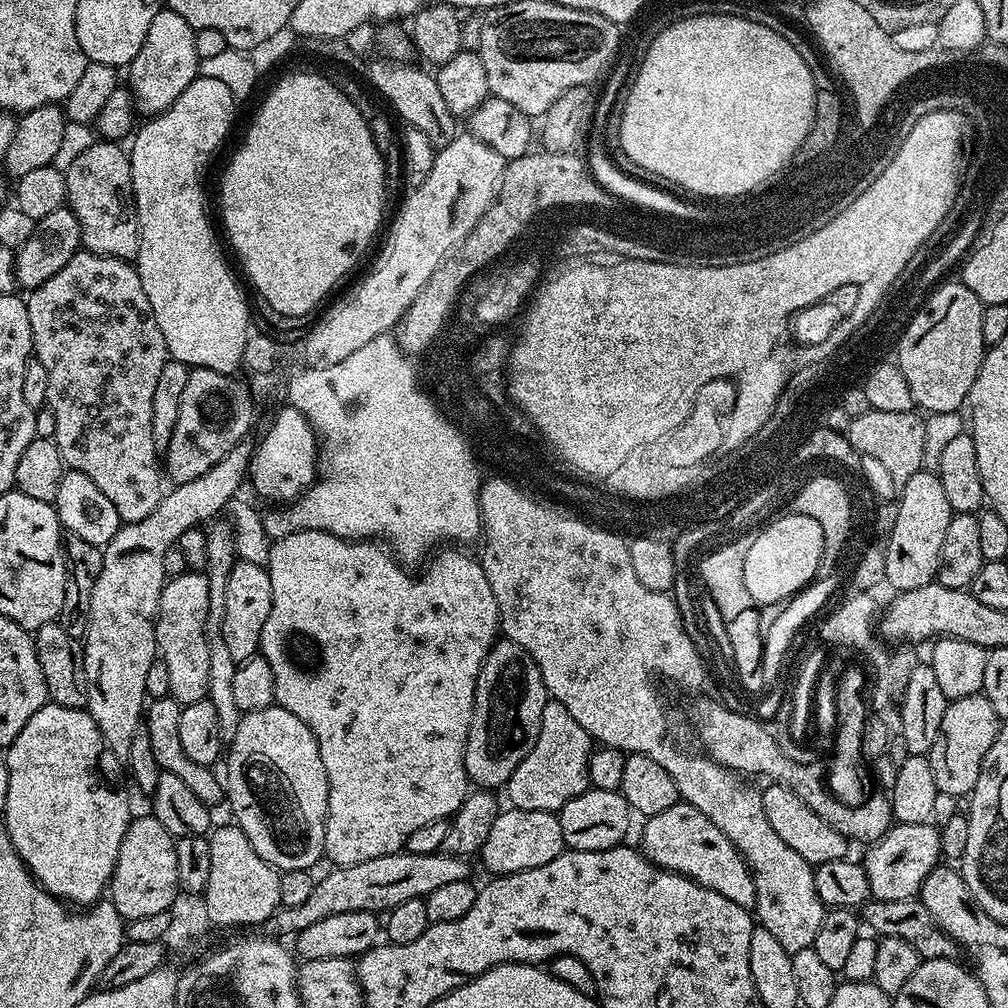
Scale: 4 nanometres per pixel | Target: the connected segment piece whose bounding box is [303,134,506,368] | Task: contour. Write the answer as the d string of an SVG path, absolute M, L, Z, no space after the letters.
M471 134L456 135L454 142L435 153L425 181L407 193L409 196L401 202L388 233L387 228L383 233L384 241L382 236L368 273L315 317L316 325L304 340L303 363L307 367L334 366L334 362L350 358L354 350L362 350L366 342L374 342L374 338L395 329L410 302L430 282L430 274L459 248L496 199L505 163L498 150Z

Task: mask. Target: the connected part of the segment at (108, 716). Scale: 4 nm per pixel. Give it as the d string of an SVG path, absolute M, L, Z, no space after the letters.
M245 438L239 440L237 444L226 454L226 458L222 458L222 462L218 462L214 466L210 466L210 470L206 470L206 474L202 474L198 478L194 478L185 484L177 484L171 490L172 493L161 495L158 506L154 506L154 510L150 514L146 514L146 518L142 518L133 524L124 524L118 534L114 534L114 538L109 544L103 545L104 561L102 562L102 570L98 574L98 578L94 582L94 590L90 594L90 614L88 615L88 630L84 633L82 647L84 650L84 669L86 670L86 682L88 683L88 706L86 711L94 718L94 722L100 731L100 738L105 749L108 748L114 755L120 758L127 757L130 750L130 742L133 741L134 730L142 722L142 715L146 710L146 670L150 670L150 662L154 662L158 658L158 649L156 647L156 615L160 612L160 595L166 583L164 575L164 567L162 566L162 558L166 558L166 550L170 550L179 541L180 535L186 530L203 525L207 516L214 516L224 508L231 505L237 499L236 491L240 487L245 487L248 480L248 468L252 464L254 455L254 444L251 439Z

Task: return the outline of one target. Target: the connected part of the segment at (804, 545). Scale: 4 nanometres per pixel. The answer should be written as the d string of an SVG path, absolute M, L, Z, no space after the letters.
M799 514L780 516L773 524L761 527L746 555L746 587L750 601L757 605L794 597L817 579L824 553L822 526L814 518Z

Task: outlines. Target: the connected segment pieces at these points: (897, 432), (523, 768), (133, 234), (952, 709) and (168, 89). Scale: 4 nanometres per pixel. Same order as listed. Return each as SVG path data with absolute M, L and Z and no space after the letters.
M869 410L861 416L853 416L846 437L850 446L865 461L873 460L896 486L903 486L924 467L926 450L925 417L919 411L893 414L891 410Z
M549 699L542 710L542 730L538 730L538 742L534 742L534 750L526 754L522 762L518 762L518 770L514 770L508 779L506 793L508 804L522 810L542 810L559 813L570 798L578 798L578 794L587 792L588 763L594 751L594 741L566 710L564 704Z
M98 142L90 150L82 150L78 158L64 173L68 191L67 207L78 218L80 243L85 249L99 256L113 256L119 260L135 261L140 249L140 231L136 221L136 203L132 200L132 167L128 161L129 153L120 149L116 142Z
M982 694L958 698L946 706L938 738L934 738L934 746L926 754L930 770L934 770L937 793L964 797L972 793L980 771L984 769L984 760L990 746L994 746L996 735L1000 732L1001 723L1000 716L994 714L994 706L990 706L990 702Z
M167 6L161 7L154 14L154 22L150 22L150 30L146 30L146 42L142 42L142 50L127 65L127 87L130 89L130 100L141 112L141 117L151 118L158 112L164 112L194 82L200 70L198 50L194 50L196 29L186 22L186 18L174 14Z

